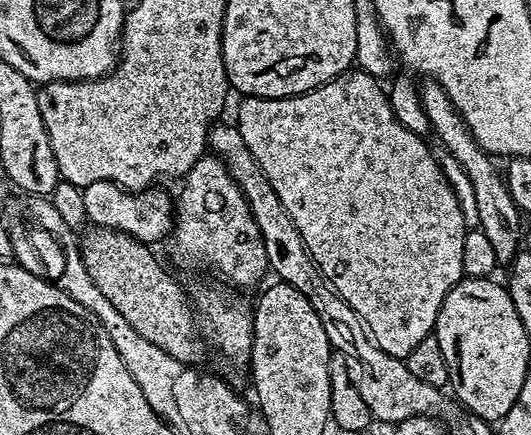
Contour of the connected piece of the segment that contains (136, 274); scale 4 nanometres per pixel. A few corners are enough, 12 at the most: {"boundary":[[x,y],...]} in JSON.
{"boundary":[[88,226],[93,285],[157,349],[202,364],[209,344],[152,248]]}

